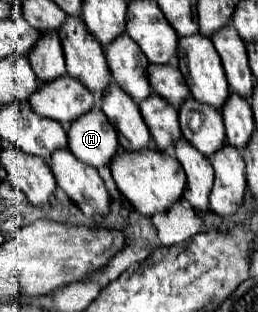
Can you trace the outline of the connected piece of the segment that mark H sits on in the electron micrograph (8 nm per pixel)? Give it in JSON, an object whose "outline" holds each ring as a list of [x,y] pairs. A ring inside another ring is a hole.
{"outline":[[[89,111],[67,129],[69,151],[87,165],[109,165],[119,149],[117,131],[101,111]]]}

